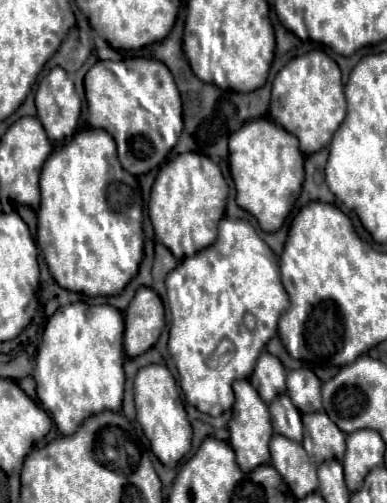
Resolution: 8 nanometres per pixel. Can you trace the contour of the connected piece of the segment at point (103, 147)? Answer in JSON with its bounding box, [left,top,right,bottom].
[36,130,143,296]

